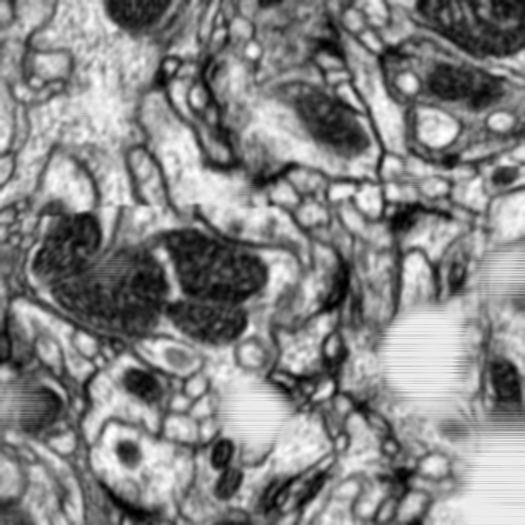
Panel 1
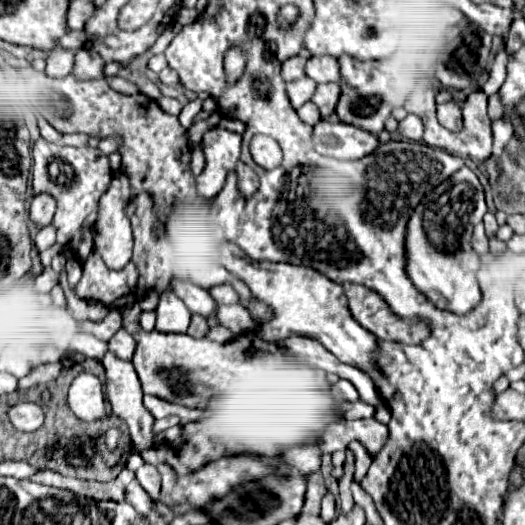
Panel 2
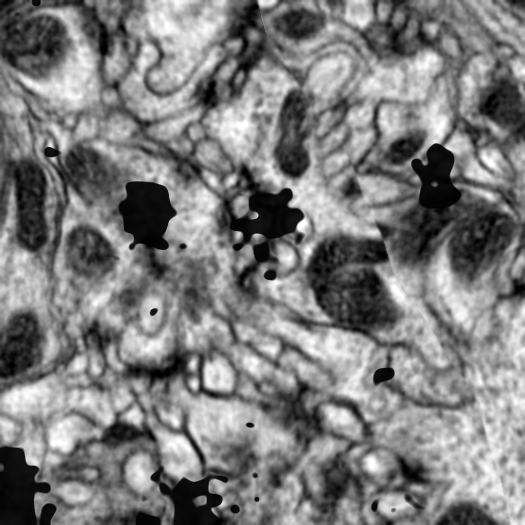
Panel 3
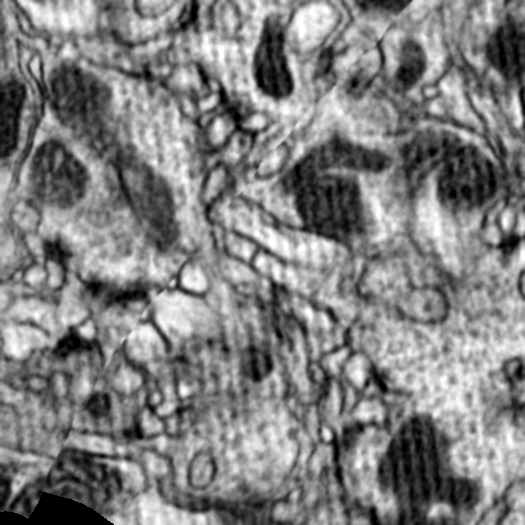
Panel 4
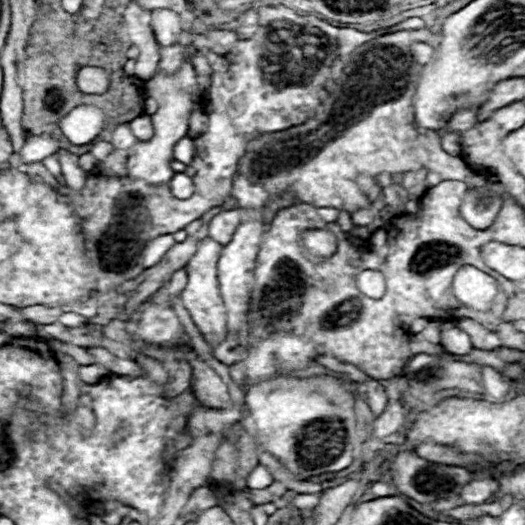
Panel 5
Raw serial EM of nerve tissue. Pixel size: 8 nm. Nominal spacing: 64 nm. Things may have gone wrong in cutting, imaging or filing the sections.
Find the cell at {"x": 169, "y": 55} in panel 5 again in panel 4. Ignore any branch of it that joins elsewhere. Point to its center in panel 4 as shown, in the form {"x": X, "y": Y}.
{"x": 72, "y": 309}

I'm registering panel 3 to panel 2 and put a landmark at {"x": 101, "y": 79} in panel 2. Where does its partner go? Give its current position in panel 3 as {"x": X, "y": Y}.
{"x": 136, "y": 141}

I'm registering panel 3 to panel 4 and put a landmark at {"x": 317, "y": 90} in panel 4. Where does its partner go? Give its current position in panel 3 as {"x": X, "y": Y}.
{"x": 333, "y": 164}

